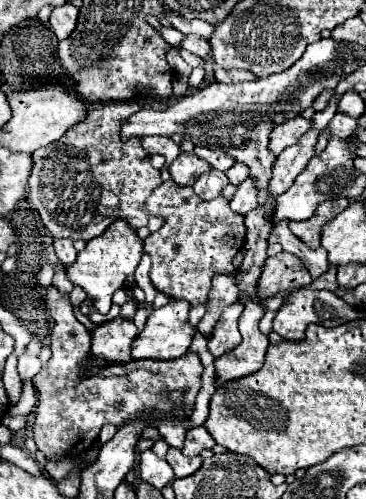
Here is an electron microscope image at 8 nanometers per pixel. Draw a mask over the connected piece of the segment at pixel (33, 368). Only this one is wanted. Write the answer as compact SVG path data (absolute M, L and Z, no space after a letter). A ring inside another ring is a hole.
M21 354L17 370L19 370L21 380L31 380L31 376L35 376L41 370L41 362L39 362L39 358L33 358L29 354Z

